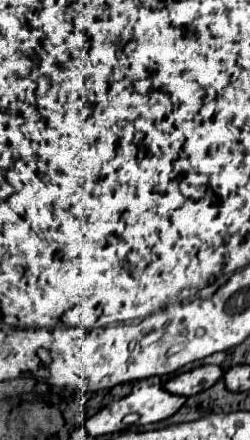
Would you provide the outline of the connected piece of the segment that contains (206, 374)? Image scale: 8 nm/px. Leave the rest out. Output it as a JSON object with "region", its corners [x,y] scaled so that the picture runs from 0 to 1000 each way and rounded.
{"region":[[[800,832],[800,836],[728,845],[696,859],[680,859],[656,873],[656,886],[712,895],[712,900],[768,900],[768,895],[792,895],[792,891],[856,877],[880,855],[888,855],[888,841],[872,832]]]}

